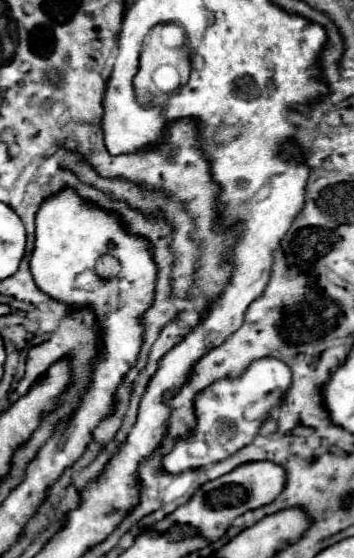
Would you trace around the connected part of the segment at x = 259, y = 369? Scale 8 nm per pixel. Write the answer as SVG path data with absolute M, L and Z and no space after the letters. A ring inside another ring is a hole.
M261 357L261 359L251 361L251 365L239 377L223 377L223 379L213 381L207 389L197 393L193 401L197 423L191 431L191 437L207 443L209 447L207 455L193 457L189 453L189 437L187 439L179 437L171 453L161 457L161 469L171 475L183 473L189 469L203 469L209 463L213 465L217 461L223 461L235 451L239 451L241 447L249 445L255 439L261 423L267 419L269 411L279 405L289 385L291 385L291 369L283 361L273 359L273 357Z

